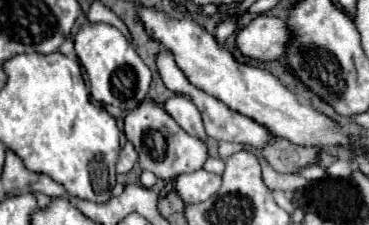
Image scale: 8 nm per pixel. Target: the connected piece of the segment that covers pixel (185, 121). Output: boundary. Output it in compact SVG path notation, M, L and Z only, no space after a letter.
M176 94L172 98L168 98L164 102L164 110L178 122L182 124L182 128L192 134L192 136L206 136L204 126L202 126L202 118L198 108L194 106L194 102L190 98L184 98L182 94Z

